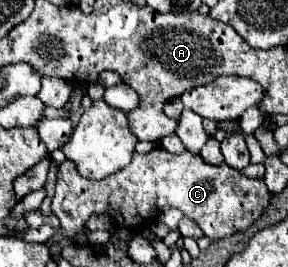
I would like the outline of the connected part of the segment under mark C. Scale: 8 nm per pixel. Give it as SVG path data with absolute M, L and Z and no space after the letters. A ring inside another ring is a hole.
M153 149L147 155L135 153L133 161L125 169L109 175L103 181L81 177L75 163L67 159L59 165L57 187L51 205L53 213L61 221L61 229L29 228L17 236L26 242L38 243L45 243L55 233L61 233L69 239L77 231L85 229L85 223L91 215L109 215L117 227L139 235L141 229L153 223L165 207L173 207L193 219L203 229L203 233L215 241L247 229L265 211L269 201L271 195L263 179L247 179L229 165L209 165L201 159L201 155L193 155L189 151L171 153L165 149Z

